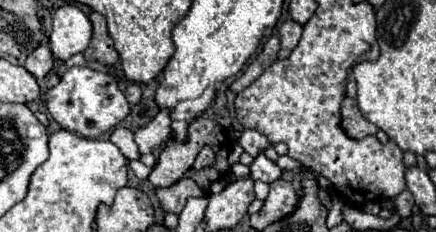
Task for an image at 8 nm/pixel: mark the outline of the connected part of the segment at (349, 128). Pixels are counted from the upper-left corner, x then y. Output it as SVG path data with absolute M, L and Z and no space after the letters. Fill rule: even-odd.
M346 96L346 98L342 100L342 108L340 108L340 110L342 110L340 126L342 126L342 130L344 130L350 138L362 140L362 138L378 132L378 128L360 114L354 98L348 98L348 96Z

